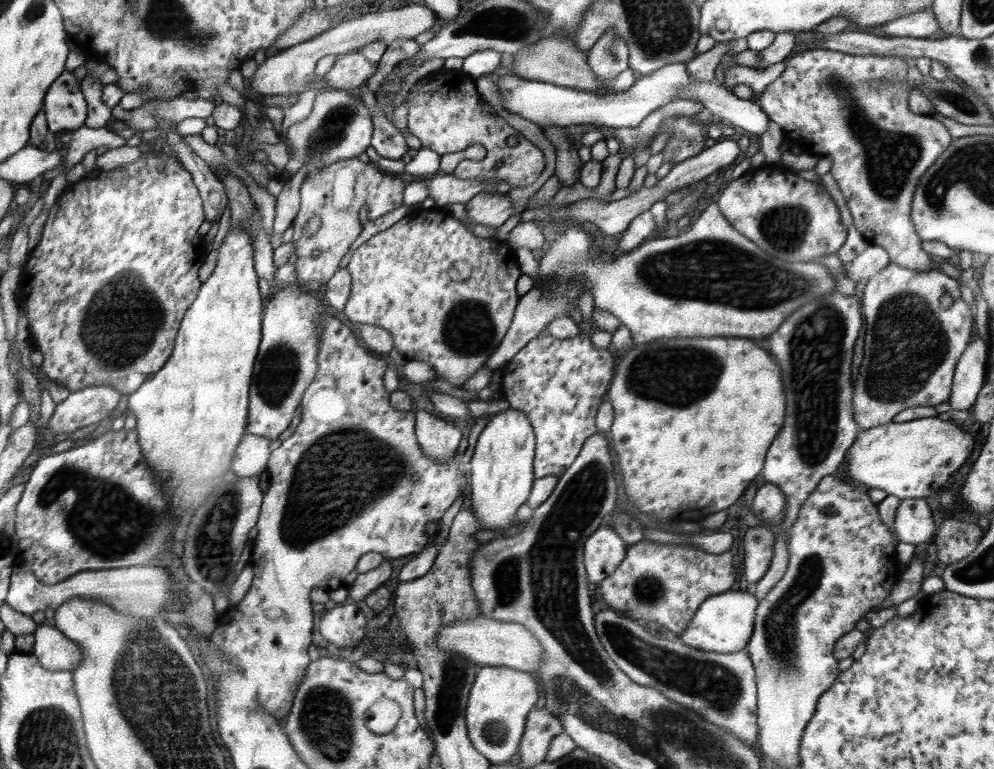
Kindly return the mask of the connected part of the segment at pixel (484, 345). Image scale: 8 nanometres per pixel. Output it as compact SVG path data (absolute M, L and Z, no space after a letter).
M420 208L416 212L410 212L404 218L398 219L396 224L378 232L377 235L372 236L368 241L358 246L352 252L352 257L345 268L352 276L352 287L350 287L348 301L346 301L346 305L342 309L344 316L349 318L354 324L374 325L387 330L390 332L392 340L394 340L394 348L404 355L406 361L427 362L440 379L460 388L463 388L466 381L478 370L485 367L486 361L492 356L492 352L498 348L511 325L514 311L520 298L516 291L516 282L520 278L521 272L518 270L515 250L512 246L500 238L484 239L474 236L473 232L470 232L459 220L456 220L444 209L432 208L424 210Z

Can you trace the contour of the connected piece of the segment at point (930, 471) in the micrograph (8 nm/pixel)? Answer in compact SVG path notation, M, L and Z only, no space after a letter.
M938 417L922 418L911 422L890 422L876 426L869 430L861 430L854 439L850 450L846 453L846 472L849 478L860 484L866 484L870 489L880 489L887 495L896 496L900 501L905 499L924 499L932 494L939 493L947 482L951 481L954 472L962 468L968 458L972 456L975 440L954 424L952 420L940 420Z

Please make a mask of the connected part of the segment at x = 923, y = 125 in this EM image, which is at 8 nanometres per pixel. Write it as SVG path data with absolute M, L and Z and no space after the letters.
M805 48L795 51L791 54L790 58L788 57L784 71L761 92L758 104L770 120L774 120L776 124L781 126L786 139L793 144L795 150L804 152L808 155L819 156L820 158L830 158L831 167L827 175L827 182L830 189L834 193L839 193L845 199L845 204L851 213L856 230L862 236L865 236L865 239L870 242L870 244L882 246L882 248L889 253L890 263L898 264L898 266L910 270L930 271L930 269L934 268L932 258L930 258L930 255L921 247L920 236L918 236L911 219L912 196L924 172L930 168L930 165L938 160L944 150L950 146L950 142L954 142L955 138L948 133L946 126L937 119L934 119L932 115L915 114L910 111L908 107L909 92L906 91L906 86L904 84L904 82L906 82L907 70L908 64L906 60L896 55L889 57L851 55L826 49Z

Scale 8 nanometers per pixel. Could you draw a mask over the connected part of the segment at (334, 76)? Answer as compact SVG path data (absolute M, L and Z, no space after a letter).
M361 52L346 53L337 57L324 80L329 88L358 90L377 69L378 63L370 62Z

